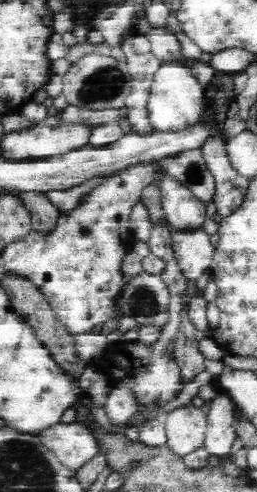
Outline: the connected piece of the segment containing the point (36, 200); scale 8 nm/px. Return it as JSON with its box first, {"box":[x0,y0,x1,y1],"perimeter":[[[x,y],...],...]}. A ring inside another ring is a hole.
{"box":[17,190,57,230],"perimeter":[[[34,190],[19,191],[17,196],[29,211],[32,228],[47,230],[55,224],[57,207],[44,192]]]}

